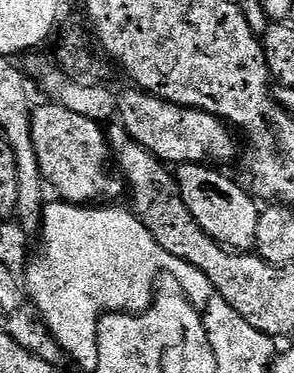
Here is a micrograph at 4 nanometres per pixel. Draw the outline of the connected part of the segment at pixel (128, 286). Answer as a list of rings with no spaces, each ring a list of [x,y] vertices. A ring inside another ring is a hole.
[[[48,201],[43,207],[43,243],[26,265],[25,290],[41,318],[59,318],[65,324],[75,322],[75,338],[81,349],[92,349],[99,319],[104,314],[141,314],[149,309],[157,294],[155,281],[159,273],[172,274],[183,297],[197,308],[207,306],[210,298],[216,295],[213,284],[209,284],[209,276],[205,276],[201,268],[193,268],[193,264],[177,260],[177,256],[165,252],[165,248],[153,240],[149,228],[145,228],[145,224],[141,224],[141,220],[130,209],[93,210],[90,205],[54,201]]]

